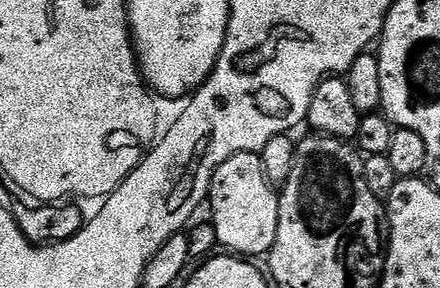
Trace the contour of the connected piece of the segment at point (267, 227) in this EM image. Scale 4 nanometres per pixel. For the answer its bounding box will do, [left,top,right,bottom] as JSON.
[209,153,279,259]

